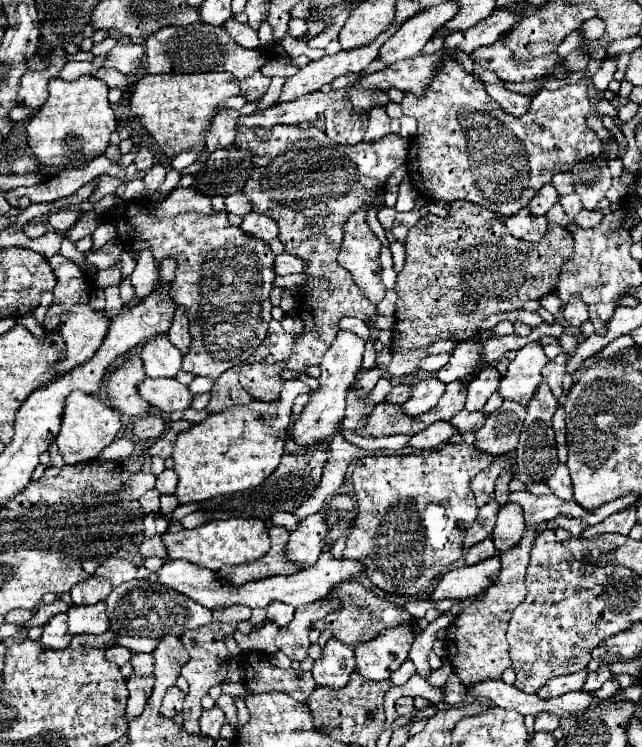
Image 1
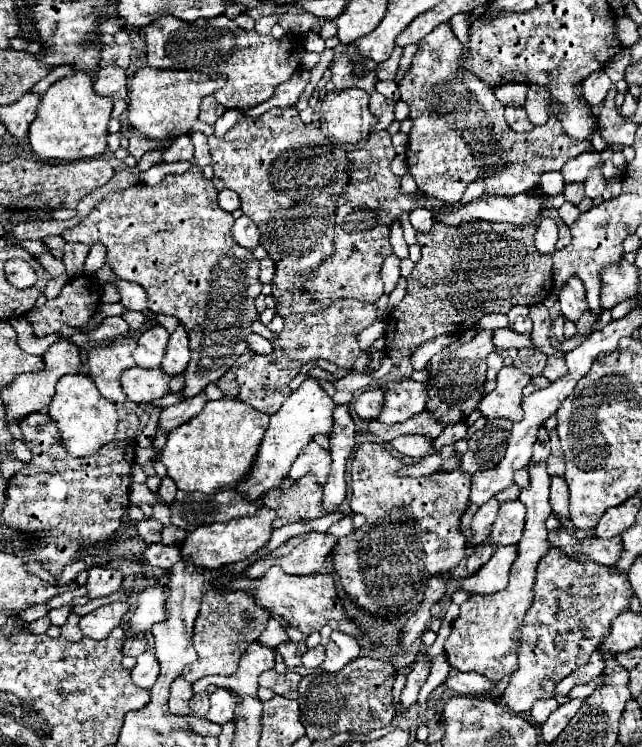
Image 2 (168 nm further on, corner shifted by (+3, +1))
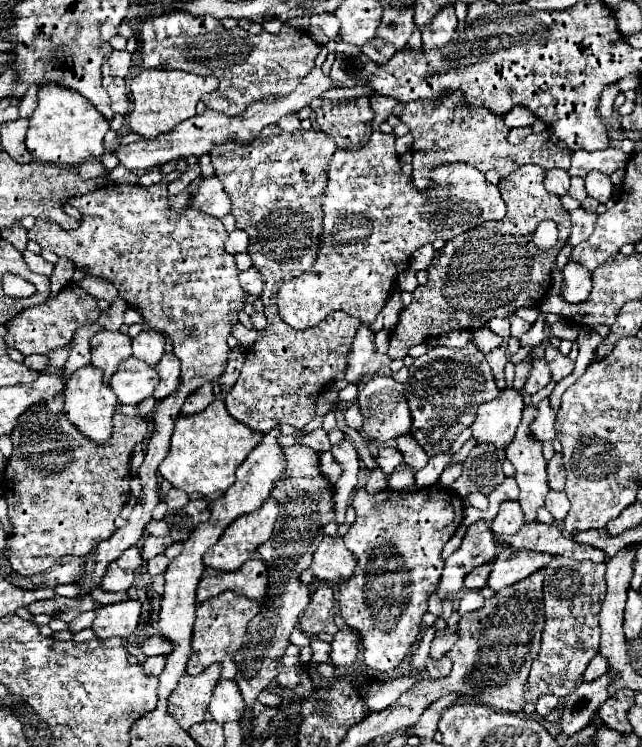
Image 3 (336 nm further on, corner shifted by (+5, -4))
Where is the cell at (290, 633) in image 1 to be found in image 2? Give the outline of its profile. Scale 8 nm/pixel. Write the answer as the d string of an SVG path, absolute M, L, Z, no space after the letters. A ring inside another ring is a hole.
M303 640L301 642L283 642L283 644L277 646L277 650L283 656L287 666L299 666L301 664L301 656L307 650L307 644Z

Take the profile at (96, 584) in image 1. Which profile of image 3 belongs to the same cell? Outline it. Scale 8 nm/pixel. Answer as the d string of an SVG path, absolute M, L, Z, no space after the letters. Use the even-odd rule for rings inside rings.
M113 563L109 565L101 581L101 587L105 587L111 593L123 593L123 591L129 591L129 587L133 585L133 579L135 579L135 571L125 571L117 563Z

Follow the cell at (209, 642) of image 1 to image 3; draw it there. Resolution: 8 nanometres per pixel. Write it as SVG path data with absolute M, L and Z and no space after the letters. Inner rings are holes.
M225 591L197 607L197 617L193 625L193 639L191 639L191 657L187 663L187 673L197 675L207 665L215 661L223 661L225 655L235 655L241 649L243 637L247 635L247 623L259 615L261 603L247 599L241 593Z

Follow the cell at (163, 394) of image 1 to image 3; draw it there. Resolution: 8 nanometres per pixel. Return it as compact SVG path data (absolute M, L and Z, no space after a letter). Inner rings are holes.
M127 357L111 377L111 389L123 405L137 405L145 397L153 395L157 381L159 375L151 365L137 357Z

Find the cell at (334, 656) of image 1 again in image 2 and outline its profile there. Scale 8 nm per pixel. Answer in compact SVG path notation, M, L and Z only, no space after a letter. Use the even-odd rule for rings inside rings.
M333 630L331 640L325 646L325 662L319 666L319 670L327 674L337 674L357 656L359 656L359 642L349 634Z

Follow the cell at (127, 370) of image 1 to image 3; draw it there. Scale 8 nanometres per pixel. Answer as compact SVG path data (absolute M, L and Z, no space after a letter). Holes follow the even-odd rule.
M99 331L91 337L91 365L103 369L103 381L109 383L109 377L117 371L117 365L131 355L131 337L119 331Z

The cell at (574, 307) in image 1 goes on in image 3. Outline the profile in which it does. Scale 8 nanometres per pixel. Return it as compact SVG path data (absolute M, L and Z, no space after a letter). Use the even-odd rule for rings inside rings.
M569 261L563 269L565 281L561 287L561 295L569 303L581 303L591 293L591 273L577 261Z

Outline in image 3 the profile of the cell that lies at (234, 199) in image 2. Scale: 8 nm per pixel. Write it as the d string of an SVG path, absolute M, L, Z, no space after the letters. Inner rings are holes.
M203 177L197 191L191 193L187 207L203 211L211 217L225 217L231 213L231 201L217 177Z

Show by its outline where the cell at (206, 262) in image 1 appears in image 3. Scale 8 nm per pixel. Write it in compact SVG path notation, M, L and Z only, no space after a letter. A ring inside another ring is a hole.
M173 171L171 175L165 175L157 185L151 185L151 187L105 185L105 187L95 189L87 195L71 197L67 203L73 205L81 213L81 225L75 231L65 231L51 219L37 219L33 229L29 229L29 239L39 243L43 249L53 251L57 257L65 257L65 259L73 261L77 269L81 269L93 277L101 277L101 279L107 279L109 283L113 283L119 289L121 299L125 299L133 309L139 309L143 313L145 323L149 327L165 333L171 339L173 353L181 361L179 387L175 389L175 393L171 393L167 399L163 399L153 413L155 433L151 435L151 439L147 443L145 461L139 467L139 475L137 475L141 479L141 485L143 485L143 491L137 499L137 507L129 515L127 523L123 527L119 527L111 535L109 541L101 541L101 545L97 545L93 549L93 555L95 555L93 569L83 571L75 579L75 583L79 585L79 595L95 589L101 583L107 567L113 561L117 561L125 549L135 545L141 539L141 535L145 533L145 525L151 521L151 513L153 513L155 505L159 503L157 465L169 453L169 439L173 433L175 419L179 417L179 409L185 403L185 399L189 397L189 393L193 393L193 389L201 387L205 381L215 381L225 371L227 355L229 355L229 345L225 343L225 339L231 335L231 325L237 323L237 311L243 309L243 305L245 305L245 301L243 301L245 291L239 285L239 277L237 277L239 271L235 267L233 255L225 253L225 247L223 247L227 231L223 229L221 221L215 217L207 217L205 213L197 213L189 207L185 207L181 213L171 211L167 207L167 179L177 179L177 173Z

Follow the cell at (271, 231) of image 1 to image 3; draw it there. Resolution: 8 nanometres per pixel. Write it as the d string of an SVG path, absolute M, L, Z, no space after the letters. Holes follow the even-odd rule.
M235 229L229 233L227 241L225 241L225 251L231 253L231 255L237 255L237 253L245 253L249 247L249 237L245 231L241 229Z

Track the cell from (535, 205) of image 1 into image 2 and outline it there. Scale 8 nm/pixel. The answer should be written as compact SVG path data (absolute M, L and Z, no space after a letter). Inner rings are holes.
M549 172L549 174L543 174L543 176L541 176L539 188L541 188L541 192L543 192L545 196L549 196L549 198L561 194L563 188L565 188L565 182L563 182L561 172Z

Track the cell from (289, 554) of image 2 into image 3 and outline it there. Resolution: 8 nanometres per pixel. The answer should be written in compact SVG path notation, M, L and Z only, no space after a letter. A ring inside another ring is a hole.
M325 537L317 547L313 565L309 571L303 571L301 581L305 585L315 581L331 581L339 583L353 575L357 557L345 547L343 537Z

